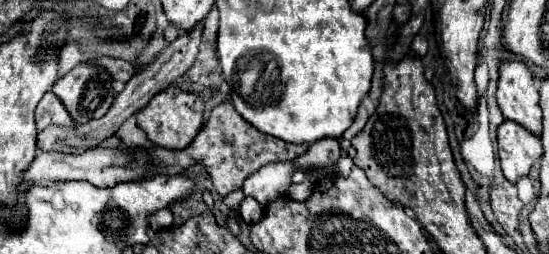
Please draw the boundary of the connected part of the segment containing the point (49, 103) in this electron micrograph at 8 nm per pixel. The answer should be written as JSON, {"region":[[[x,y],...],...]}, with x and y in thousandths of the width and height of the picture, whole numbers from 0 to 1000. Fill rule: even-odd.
{"region":[[[86,362],[75,402],[67,409],[67,433],[64,433],[64,480],[67,480],[67,504],[78,512],[93,488],[104,488],[104,496],[133,496],[133,465],[126,457],[122,425],[111,409],[111,394],[97,370],[97,362]]]}

